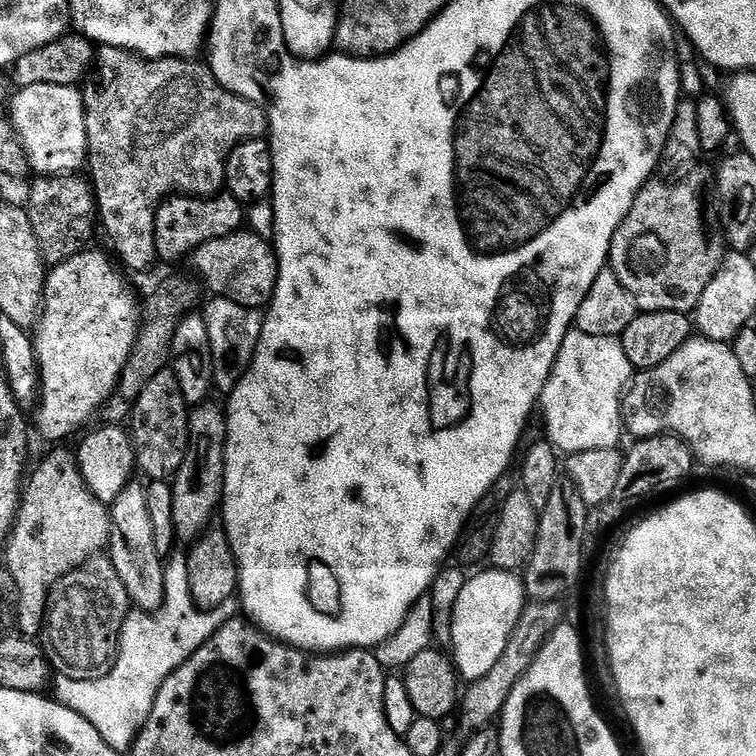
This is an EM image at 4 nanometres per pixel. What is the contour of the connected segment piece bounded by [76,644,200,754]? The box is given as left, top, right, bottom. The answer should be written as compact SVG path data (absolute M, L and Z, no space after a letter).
M120 644L120 651L116 658L116 663L113 664L112 668L105 676L100 676L96 680L76 680L76 712L82 714L84 718L92 723L98 732L102 734L102 738L107 742L109 746L117 752L117 754L128 754L131 753L133 745L138 738L140 731L146 726L150 714L152 713L152 707L156 701L156 696L160 692L160 688L164 684L164 680L171 672L178 670L183 666L187 660L198 651L200 647L196 644Z

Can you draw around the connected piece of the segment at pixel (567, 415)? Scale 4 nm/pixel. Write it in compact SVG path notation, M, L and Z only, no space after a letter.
M579 330L568 332L538 401L539 407L544 407L547 439L567 454L619 449L620 439L626 436L626 393L633 380L632 363L617 337L595 336Z

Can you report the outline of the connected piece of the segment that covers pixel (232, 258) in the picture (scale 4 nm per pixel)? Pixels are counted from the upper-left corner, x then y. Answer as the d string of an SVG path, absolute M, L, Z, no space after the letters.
M241 230L228 237L206 242L191 254L190 262L196 267L195 275L206 286L208 283L213 297L233 300L247 308L264 310L272 303L272 296L276 293L280 260L269 241L267 244L258 233L248 231Z

